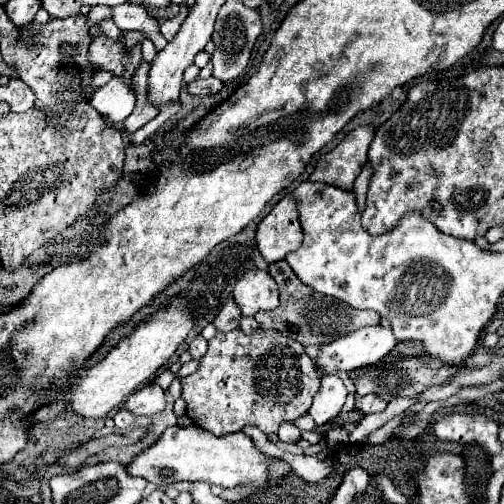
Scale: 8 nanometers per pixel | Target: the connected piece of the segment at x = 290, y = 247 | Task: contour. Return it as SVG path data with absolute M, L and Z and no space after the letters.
M292 195L282 197L260 221L256 229L256 243L268 263L276 263L300 247L302 227Z

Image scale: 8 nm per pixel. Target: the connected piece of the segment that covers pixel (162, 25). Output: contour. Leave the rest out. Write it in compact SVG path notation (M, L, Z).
M184 2L180 5L179 14L174 18L161 19L158 21L159 30L168 42L170 42L175 37L188 13L188 7L186 2Z

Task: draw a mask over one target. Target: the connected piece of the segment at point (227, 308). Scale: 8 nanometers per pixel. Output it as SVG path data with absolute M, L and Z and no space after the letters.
M228 299L228 303L222 307L218 317L214 319L216 331L232 331L240 327L240 307L236 305L234 299Z

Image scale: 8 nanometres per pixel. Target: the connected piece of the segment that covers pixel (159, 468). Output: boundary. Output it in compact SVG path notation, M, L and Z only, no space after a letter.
M190 425L168 427L150 449L140 453L134 463L128 465L128 473L134 477L142 477L158 487L172 485L176 481L206 481L210 485L220 485L228 489L240 485L254 485L262 489L270 479L270 461L272 459L264 455L242 431L216 437L196 425Z

